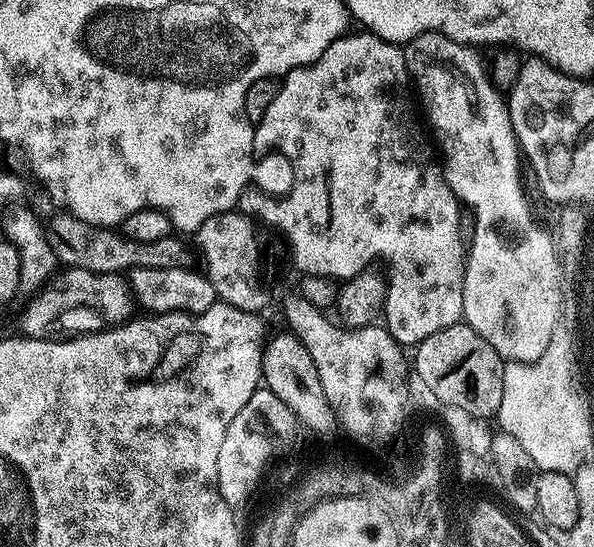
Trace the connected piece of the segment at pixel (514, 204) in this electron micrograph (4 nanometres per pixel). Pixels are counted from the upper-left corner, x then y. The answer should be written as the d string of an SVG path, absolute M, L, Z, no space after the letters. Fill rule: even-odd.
M423 33L407 42L403 50L411 84L416 84L424 104L423 116L426 121L428 116L427 124L436 128L435 140L442 154L444 177L456 200L467 212L468 209L472 212L472 237L470 233L464 263L463 320L478 331L505 362L523 362L549 341L553 334L551 329L562 318L558 303L565 301L566 296L561 285L562 271L553 256L552 245L531 222L525 204L526 181L520 178L522 154L510 123L507 100L501 90L493 86L485 58L479 57L476 54L479 52L471 45L463 45L441 33Z

